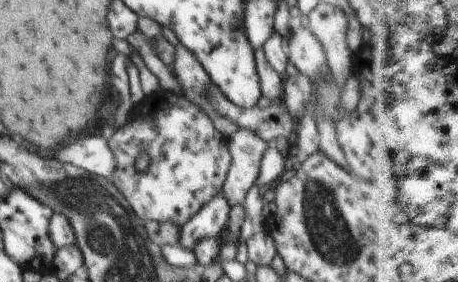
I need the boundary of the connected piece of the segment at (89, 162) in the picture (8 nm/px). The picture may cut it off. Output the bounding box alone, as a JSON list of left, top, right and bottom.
[34,135,116,179]

